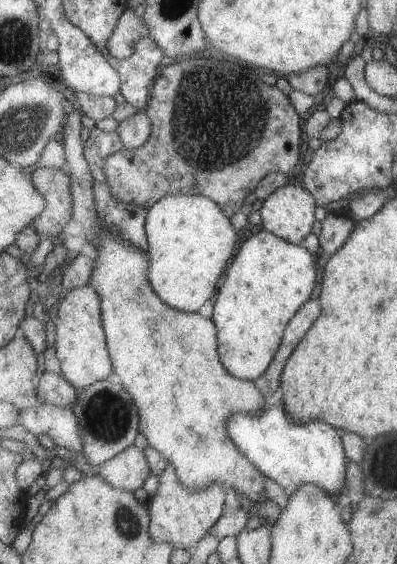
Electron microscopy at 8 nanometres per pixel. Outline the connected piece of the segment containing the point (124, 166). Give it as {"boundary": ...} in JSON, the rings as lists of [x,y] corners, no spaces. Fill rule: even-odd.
{"boundary":[[[195,58],[195,60],[174,62],[167,68],[163,68],[163,72],[154,82],[152,95],[146,108],[146,112],[152,120],[152,137],[140,149],[123,148],[106,158],[104,164],[104,171],[107,175],[106,182],[109,183],[112,195],[116,199],[129,205],[150,209],[167,195],[205,195],[217,202],[224,213],[231,218],[235,212],[239,212],[243,208],[247,196],[251,192],[255,192],[257,186],[269,173],[289,174],[297,166],[299,148],[301,148],[301,136],[303,136],[305,130],[305,128],[301,128],[302,116],[297,112],[289,94],[281,92],[277,86],[265,84],[255,68],[249,68],[249,66],[243,68],[243,66],[245,66],[245,62],[237,62],[237,60],[231,60],[231,62],[227,60],[225,62],[225,60],[217,60],[217,58]]]}

